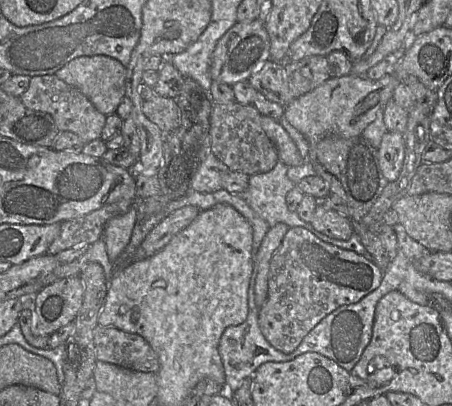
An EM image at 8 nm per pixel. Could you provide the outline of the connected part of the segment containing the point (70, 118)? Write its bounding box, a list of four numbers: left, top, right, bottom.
[19,74,106,144]

